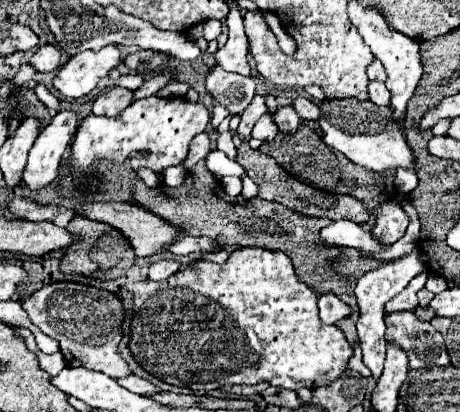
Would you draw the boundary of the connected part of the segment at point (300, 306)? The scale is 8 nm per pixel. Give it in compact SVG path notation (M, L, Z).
M246 247L238 249L230 255L230 259L224 265L210 263L210 261L196 261L188 265L186 269L180 269L176 275L164 279L164 281L136 281L128 283L126 289L132 293L134 307L132 307L132 323L130 323L130 341L128 347L132 351L132 357L136 359L138 365L142 365L144 371L154 375L156 379L174 385L174 387L188 387L196 393L208 393L214 389L220 389L224 385L256 385L256 383L270 383L274 387L284 387L288 391L298 391L300 387L316 389L322 385L332 383L346 371L346 363L352 357L352 347L346 341L344 333L336 325L324 325L318 317L318 305L316 305L316 295L310 287L300 283L294 275L292 261L282 253L282 251L268 251L260 247Z

